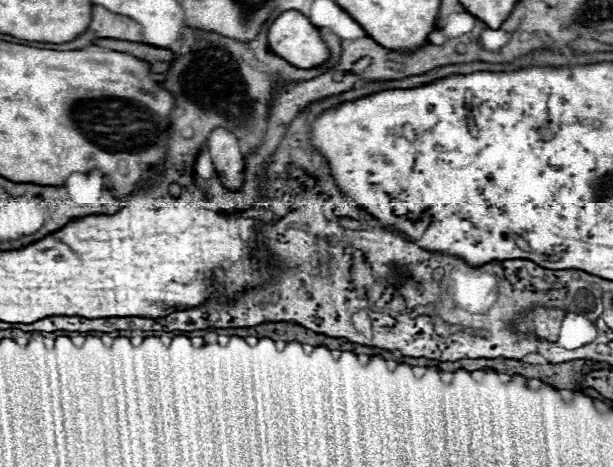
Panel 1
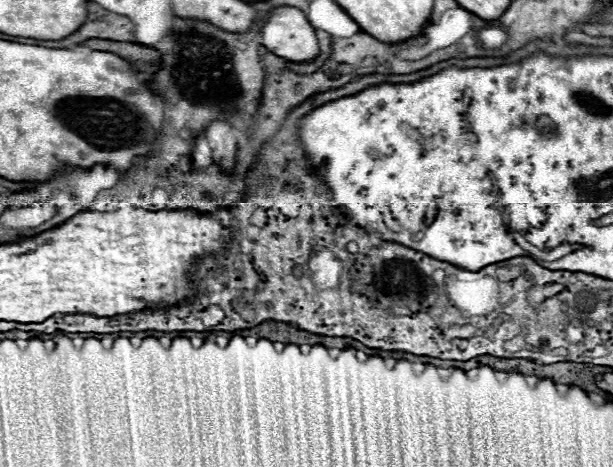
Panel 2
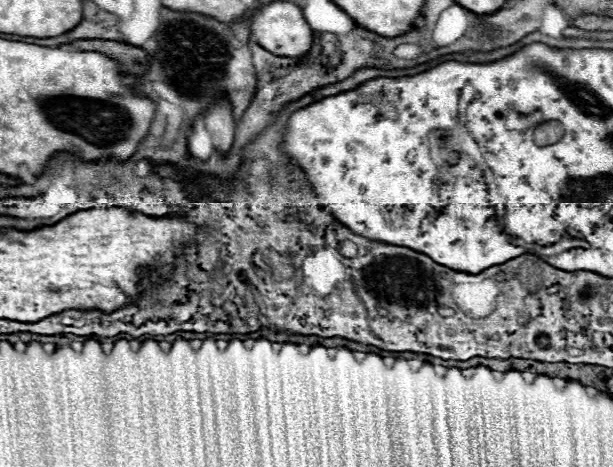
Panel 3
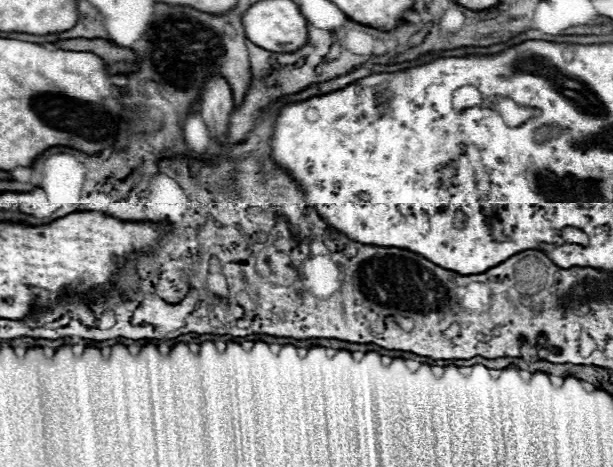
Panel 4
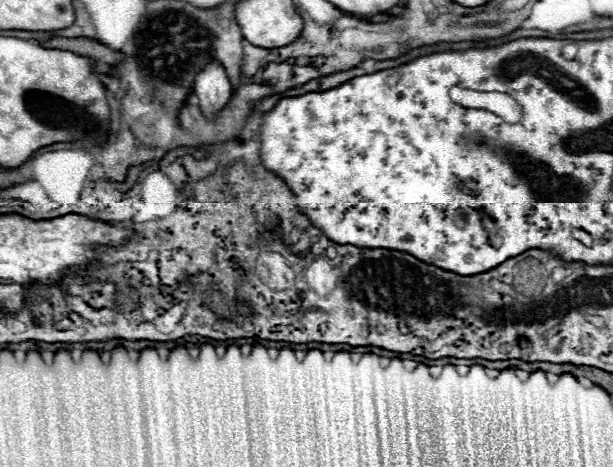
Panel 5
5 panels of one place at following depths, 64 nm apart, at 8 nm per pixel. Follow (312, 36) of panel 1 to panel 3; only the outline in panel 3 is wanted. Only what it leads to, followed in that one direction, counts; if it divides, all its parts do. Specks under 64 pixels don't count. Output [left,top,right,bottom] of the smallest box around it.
[250,2,314,58]

